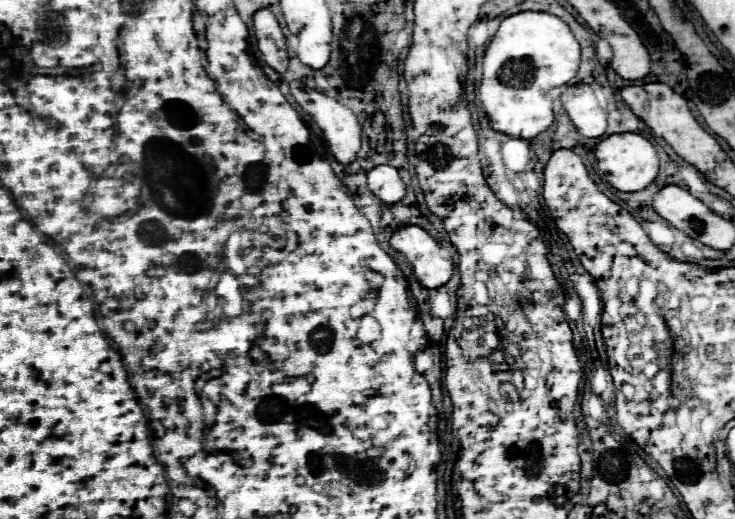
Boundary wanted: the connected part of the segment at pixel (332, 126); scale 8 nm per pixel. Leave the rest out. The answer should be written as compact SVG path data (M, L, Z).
M291 82L291 94L293 98L297 100L297 104L311 114L311 118L317 122L317 126L323 130L325 134L325 140L329 142L329 148L333 152L333 156L341 162L341 164L349 164L355 160L359 148L361 148L361 124L357 120L357 116L347 108L343 106L341 102L325 96L323 92L317 92L313 88L307 88L307 86L301 86L299 82Z

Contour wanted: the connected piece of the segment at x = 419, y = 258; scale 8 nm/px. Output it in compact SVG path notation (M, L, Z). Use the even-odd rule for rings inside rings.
M399 226L389 244L407 258L425 288L439 288L449 282L453 274L453 260L441 256L437 240L421 226Z

